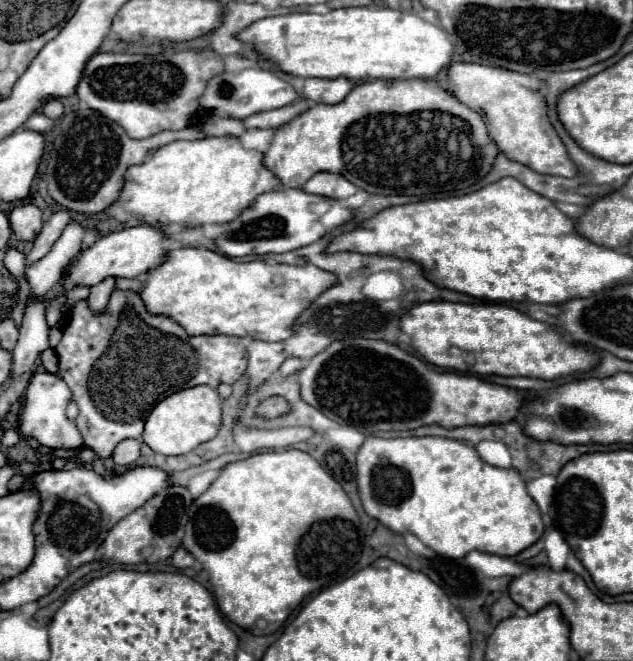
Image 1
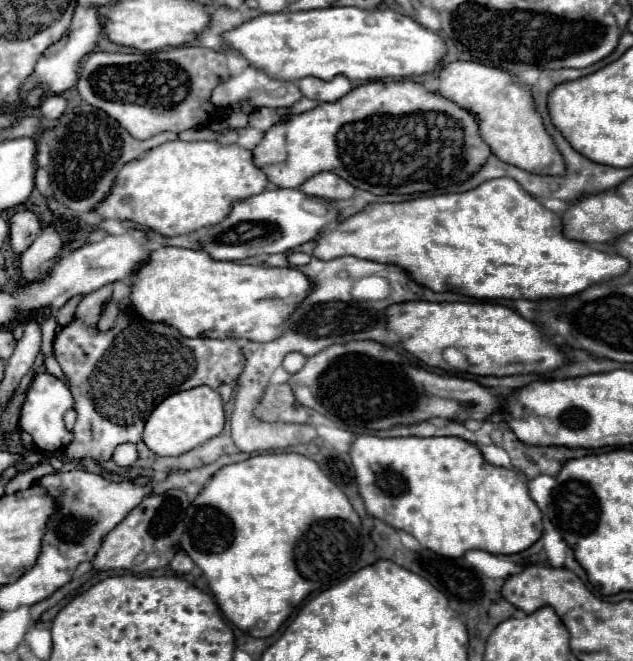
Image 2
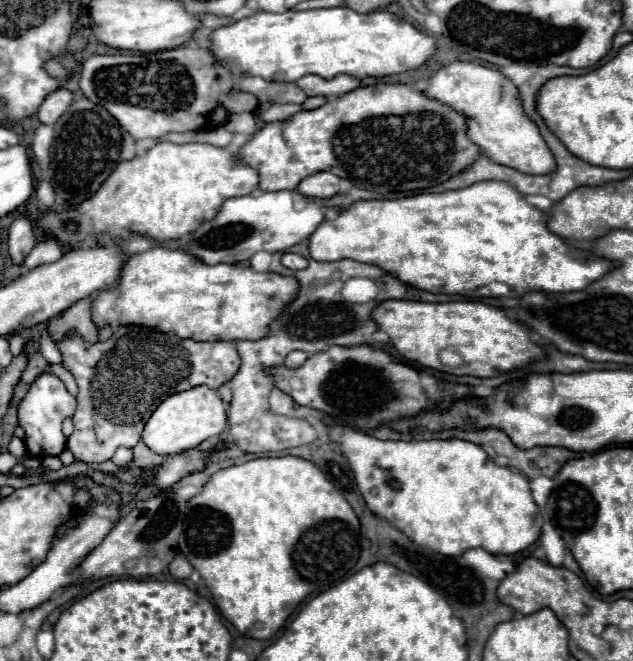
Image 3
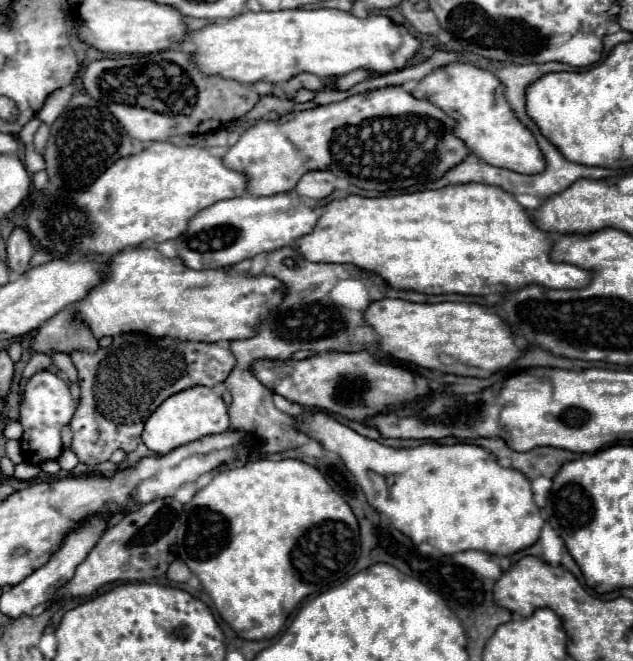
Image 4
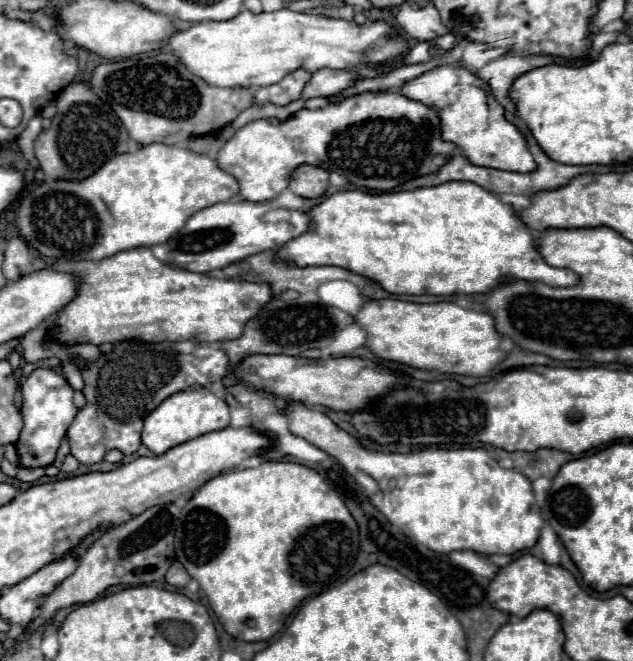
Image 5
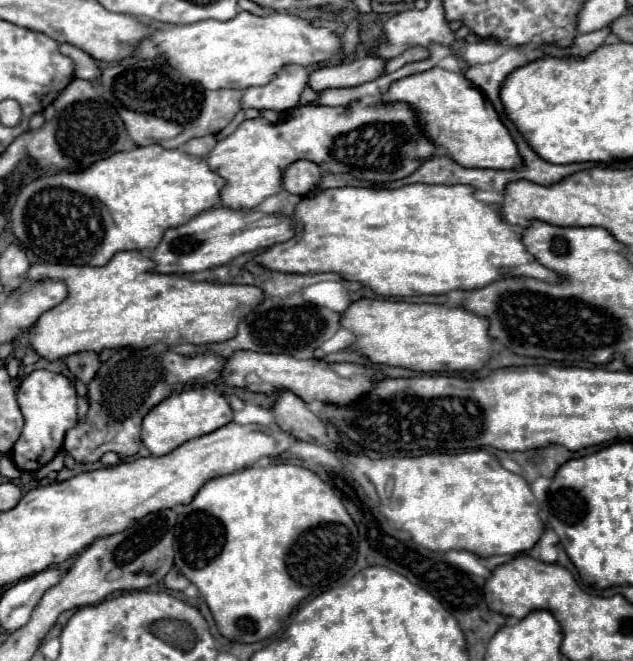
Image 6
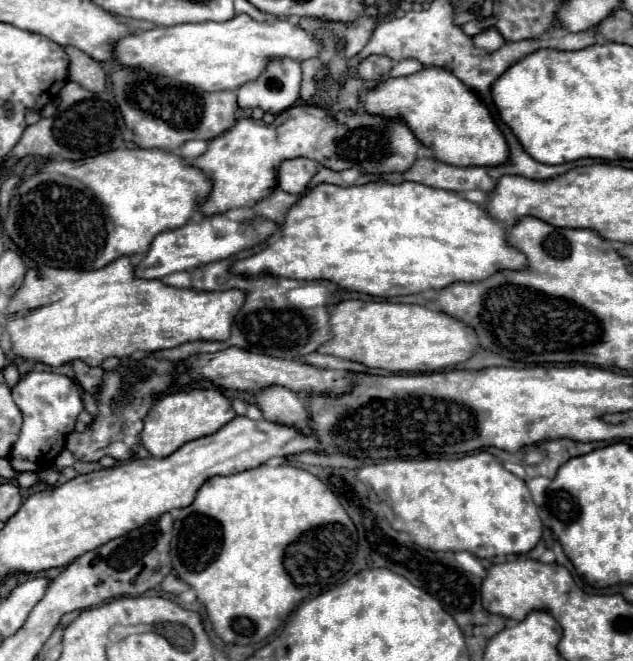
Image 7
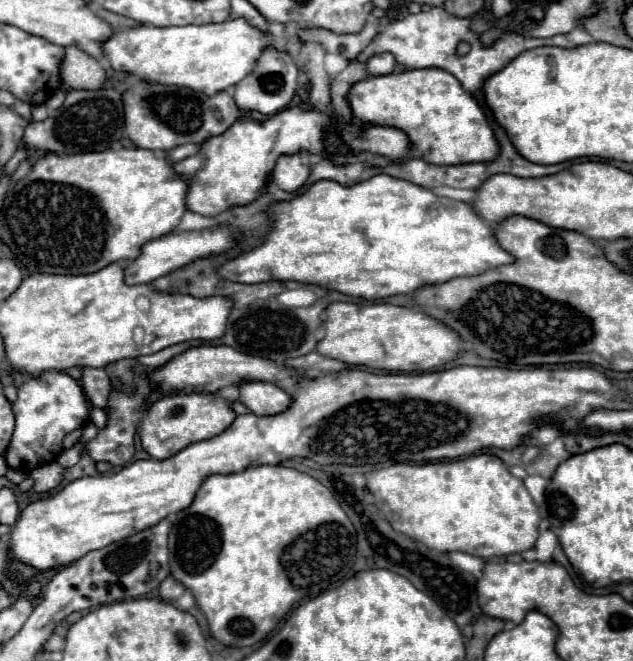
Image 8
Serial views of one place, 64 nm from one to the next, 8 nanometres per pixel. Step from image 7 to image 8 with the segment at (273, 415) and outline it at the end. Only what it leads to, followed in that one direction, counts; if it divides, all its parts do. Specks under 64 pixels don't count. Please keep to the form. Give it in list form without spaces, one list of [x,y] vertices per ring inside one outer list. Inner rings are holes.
[[[240,382],[240,402],[258,416],[272,416],[290,404],[290,396],[270,382]]]

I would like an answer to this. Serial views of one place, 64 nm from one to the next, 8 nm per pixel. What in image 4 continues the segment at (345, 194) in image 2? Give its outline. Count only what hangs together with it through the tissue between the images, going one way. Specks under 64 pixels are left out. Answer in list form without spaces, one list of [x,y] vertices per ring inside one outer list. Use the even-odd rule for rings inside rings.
[[[310,170],[298,180],[294,192],[298,196],[322,200],[332,194],[334,182],[336,182],[336,176],[330,170]]]

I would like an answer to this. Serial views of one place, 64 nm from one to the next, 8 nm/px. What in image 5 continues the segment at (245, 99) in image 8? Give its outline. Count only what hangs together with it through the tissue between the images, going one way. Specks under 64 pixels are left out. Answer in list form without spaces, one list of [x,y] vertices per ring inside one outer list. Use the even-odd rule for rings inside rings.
[[[298,68],[290,74],[286,74],[280,82],[266,86],[266,88],[258,88],[254,92],[254,104],[256,106],[264,106],[264,104],[274,104],[274,106],[286,106],[294,100],[300,98],[304,84],[310,80],[310,74],[304,68]]]

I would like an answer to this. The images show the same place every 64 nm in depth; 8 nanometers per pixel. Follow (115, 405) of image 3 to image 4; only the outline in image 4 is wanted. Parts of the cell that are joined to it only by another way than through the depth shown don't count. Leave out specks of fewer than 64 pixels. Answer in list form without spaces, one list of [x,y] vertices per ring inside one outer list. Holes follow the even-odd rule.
[[[122,334],[112,340],[110,348],[100,348],[94,354],[72,352],[70,358],[78,368],[80,390],[82,390],[78,410],[70,422],[74,434],[70,450],[78,456],[82,464],[100,464],[108,460],[114,450],[124,450],[124,452],[136,450],[140,444],[140,434],[146,418],[166,398],[198,384],[214,386],[218,382],[224,382],[236,362],[226,342],[216,342],[216,344],[180,342],[174,338],[150,338],[146,334]]]

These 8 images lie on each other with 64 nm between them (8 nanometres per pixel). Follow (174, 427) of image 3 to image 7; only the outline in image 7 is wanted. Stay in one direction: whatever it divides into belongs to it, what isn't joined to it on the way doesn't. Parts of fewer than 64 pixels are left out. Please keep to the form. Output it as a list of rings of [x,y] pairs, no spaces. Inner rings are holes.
[[[196,388],[188,392],[166,394],[164,398],[156,400],[152,410],[144,418],[144,430],[140,432],[140,440],[152,456],[170,456],[172,452],[176,452],[176,448],[184,446],[186,442],[218,432],[234,416],[236,412],[232,410],[230,400],[216,388]]]

